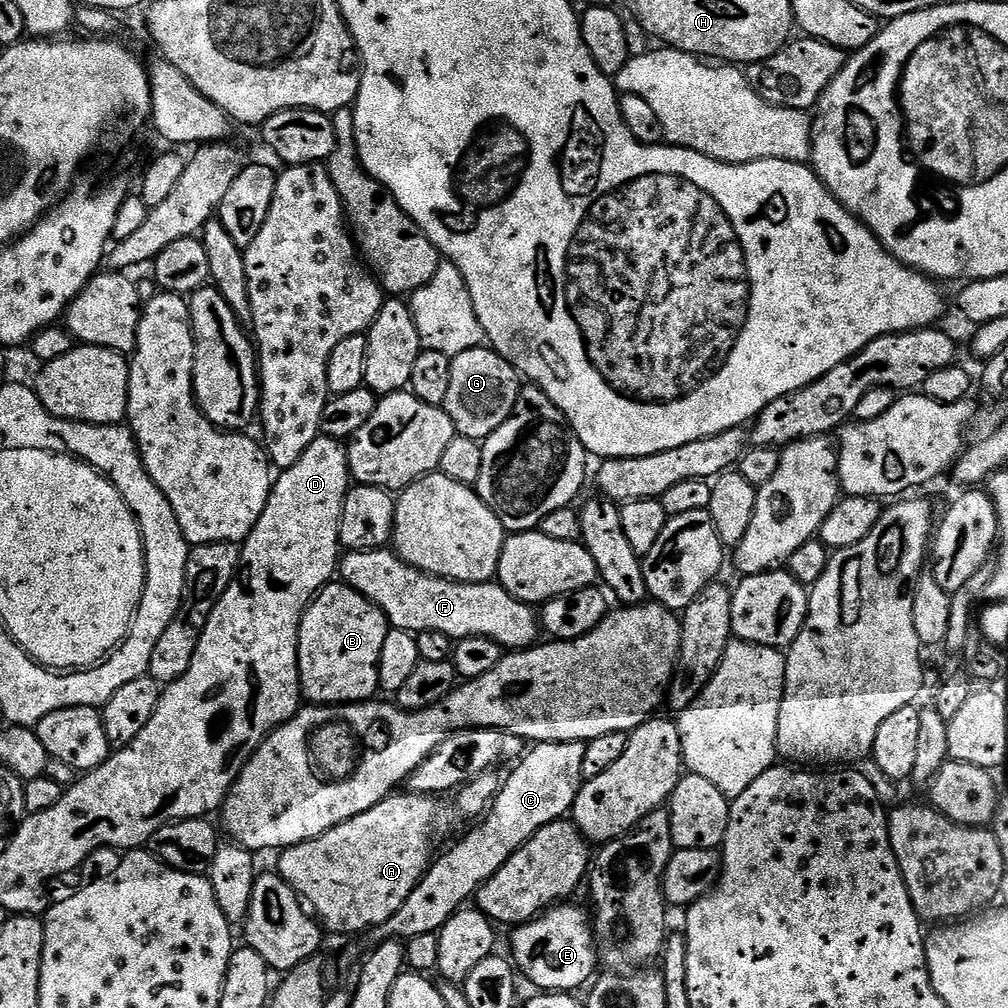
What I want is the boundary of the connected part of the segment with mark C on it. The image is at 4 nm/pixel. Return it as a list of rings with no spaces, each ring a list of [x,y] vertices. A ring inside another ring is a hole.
[[[550,742],[533,743],[516,761],[512,772],[503,777],[499,792],[492,806],[479,821],[473,832],[468,832],[445,856],[437,855],[428,865],[428,871],[414,886],[410,898],[402,902],[402,910],[375,929],[377,941],[398,939],[403,942],[418,938],[418,934],[439,933],[440,927],[475,897],[476,891],[542,826],[565,819],[572,811],[572,804],[580,793],[585,778],[582,762],[586,755],[586,743]]]

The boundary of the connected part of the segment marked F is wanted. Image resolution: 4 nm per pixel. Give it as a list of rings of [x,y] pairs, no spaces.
[[[387,547],[372,548],[369,552],[345,551],[338,565],[338,576],[343,583],[358,590],[358,594],[362,594],[375,608],[382,610],[391,627],[401,628],[413,634],[437,632],[446,634],[454,642],[477,636],[490,638],[505,650],[523,650],[533,647],[538,640],[536,635],[541,635],[542,632],[537,609],[514,598],[499,582],[463,584],[444,580],[440,576],[432,576],[429,572],[419,572],[418,569],[411,568],[405,560],[396,555],[395,551]]]

